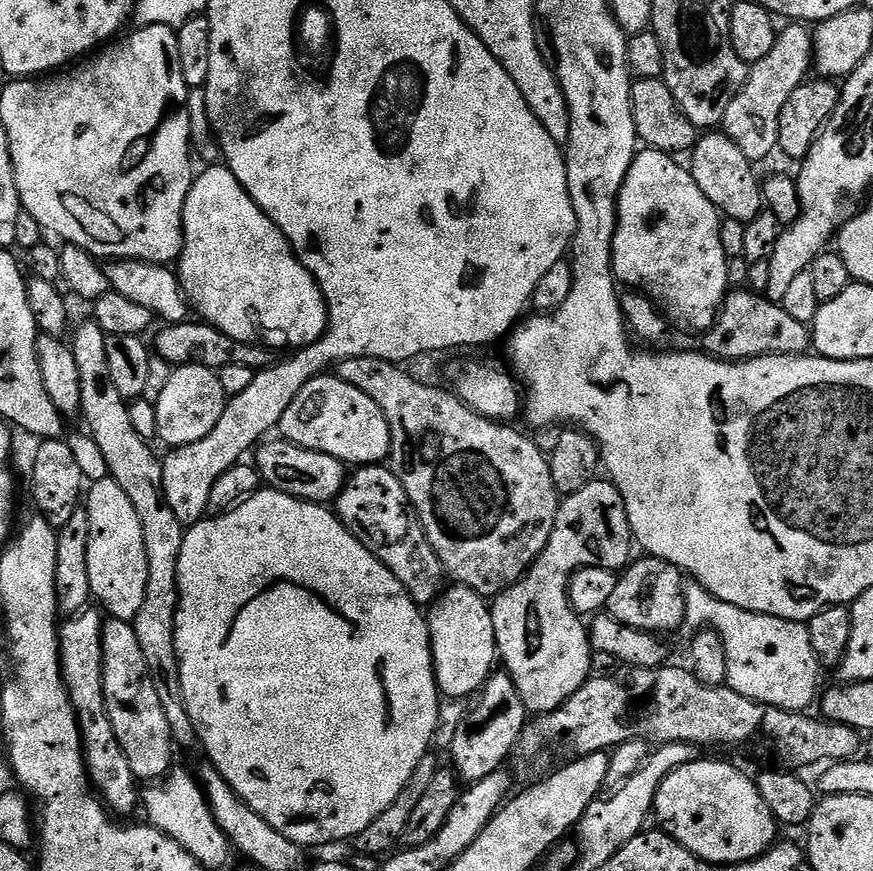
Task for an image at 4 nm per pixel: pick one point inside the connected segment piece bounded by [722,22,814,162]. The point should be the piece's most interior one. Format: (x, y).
(751, 122)

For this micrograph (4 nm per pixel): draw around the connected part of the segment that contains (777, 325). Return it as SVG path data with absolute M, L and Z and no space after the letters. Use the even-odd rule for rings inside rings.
M740 286L724 297L714 326L703 333L703 351L717 360L743 362L759 356L799 356L809 351L812 333L809 325L786 314L783 303L769 300L767 295Z

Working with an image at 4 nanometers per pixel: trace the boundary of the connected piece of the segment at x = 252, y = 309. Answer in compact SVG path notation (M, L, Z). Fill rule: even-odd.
M208 166L203 170L205 172L201 176L199 173L193 179L192 189L186 198L186 206L184 207L184 248L180 251L178 261L180 284L184 287L185 296L190 298L191 307L195 311L197 308L204 315L201 317L207 323L214 325L219 332L243 344L261 344L272 350L277 350L276 348L299 350L307 344L318 342L324 336L324 331L328 329L328 303L324 300L322 290L318 286L316 279L310 274L310 270L306 270L306 266L302 266L302 262L288 244L288 239L282 234L282 230L258 207L254 202L254 198L250 198L250 194L246 194L246 190L238 182L238 178L234 178L234 174L227 166Z

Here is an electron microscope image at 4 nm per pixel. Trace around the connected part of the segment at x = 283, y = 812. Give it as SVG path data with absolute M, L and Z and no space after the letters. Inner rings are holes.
M275 490L258 491L245 504L238 506L232 512L227 512L224 516L205 518L185 531L182 554L178 558L178 590L180 591L180 607L176 611L176 657L180 663L180 685L186 702L186 710L190 714L190 722L194 722L199 747L201 749L204 747L204 752L208 755L205 757L220 771L222 778L230 782L234 791L259 816L266 818L266 822L270 822L270 826L274 826L278 834L286 838L297 842L305 842L304 840L351 841L362 830L366 830L366 826L370 826L370 822L374 822L374 818L378 818L378 814L382 814L382 810L386 810L396 801L398 794L402 794L402 790L410 782L422 758L429 755L431 748L428 747L432 744L432 735L435 734L436 723L440 720L442 697L436 686L436 672L432 669L432 635L428 632L428 621L421 605L414 603L408 591L402 586L402 582L398 582L398 578L394 578L394 574L386 570L384 563L374 558L374 554L370 554L370 550L366 550L366 546L362 546L362 542L358 542L358 538L350 534L350 530L340 521L339 516L331 507L311 504L308 500L299 500L290 494Z

